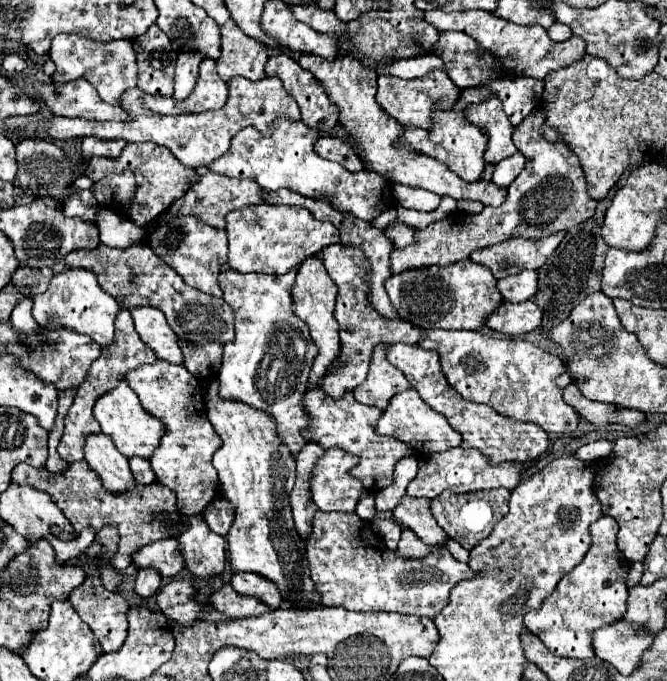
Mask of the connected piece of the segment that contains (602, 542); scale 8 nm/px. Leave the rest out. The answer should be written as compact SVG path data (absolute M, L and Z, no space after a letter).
M600 517L592 523L592 547L588 549L584 561L572 569L554 589L550 597L544 599L542 607L530 611L524 617L524 625L528 631L538 635L544 645L560 657L574 659L590 659L594 657L592 635L596 629L616 623L626 613L628 587L626 577L630 569L630 561L624 561L624 555L616 547L618 525L612 517Z

